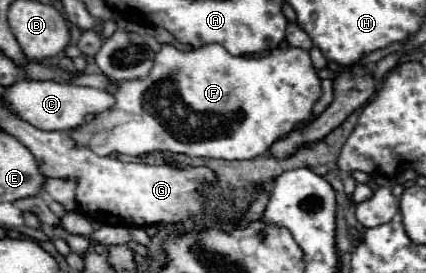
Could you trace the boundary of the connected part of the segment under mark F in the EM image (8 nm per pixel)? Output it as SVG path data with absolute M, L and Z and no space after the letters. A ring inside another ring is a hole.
M162 45L148 79L120 83L116 107L78 125L70 131L70 137L78 147L86 147L96 155L110 155L116 151L138 157L152 151L172 151L190 157L254 159L264 155L272 143L286 137L298 123L308 119L320 93L320 79L312 67L310 55L298 47L276 47L264 57L234 57L222 45L204 45L190 51Z

